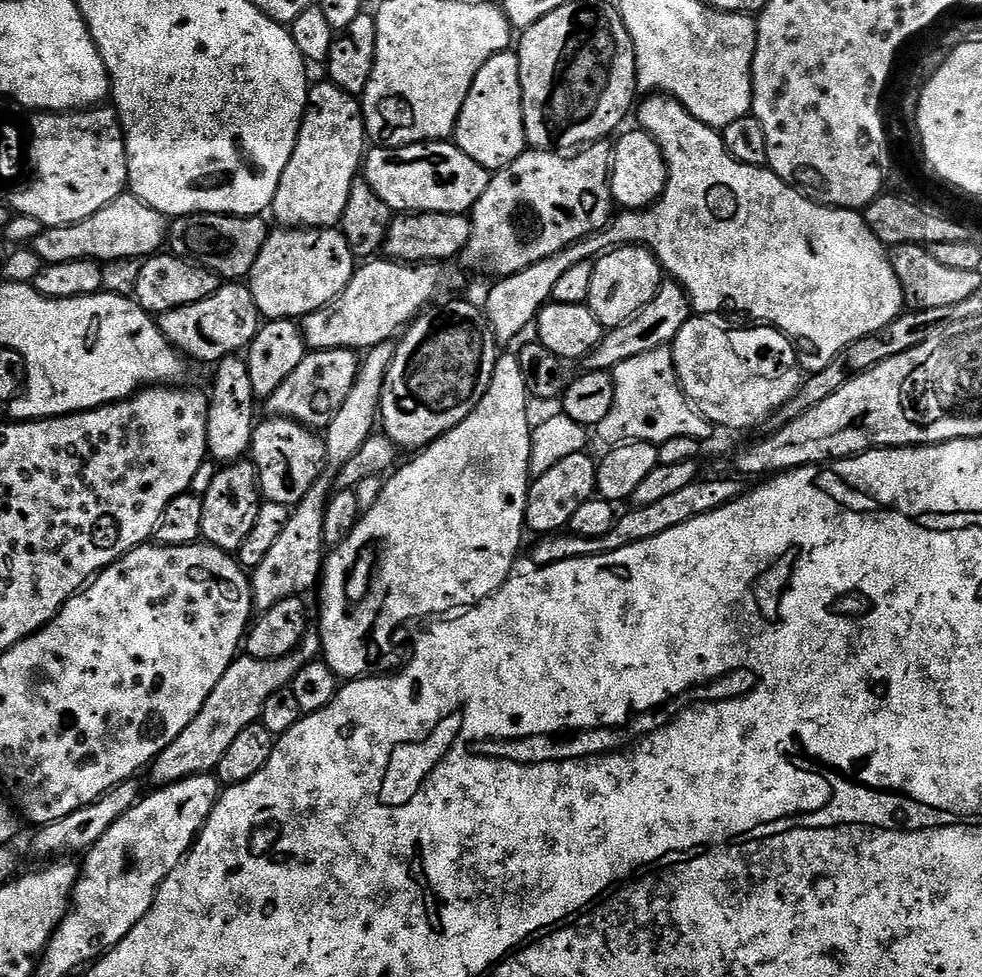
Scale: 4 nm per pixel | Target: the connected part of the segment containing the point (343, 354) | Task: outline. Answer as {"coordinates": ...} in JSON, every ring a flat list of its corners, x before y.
{"coordinates":[[351,348,309,351,298,368,263,401,263,411,265,408,269,417,284,416,313,430,328,428,332,416,338,414,342,402,346,402,346,394,350,394,360,372,361,361,358,356,356,360,356,356,357,353]]}

